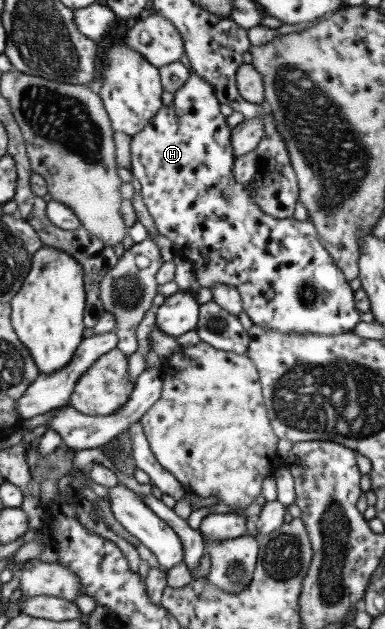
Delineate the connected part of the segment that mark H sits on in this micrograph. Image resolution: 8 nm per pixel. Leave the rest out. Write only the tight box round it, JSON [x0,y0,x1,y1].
[130,72,359,336]

